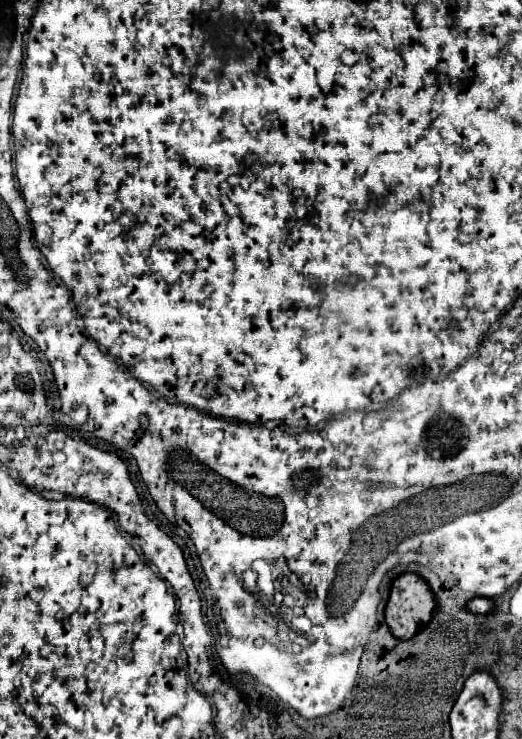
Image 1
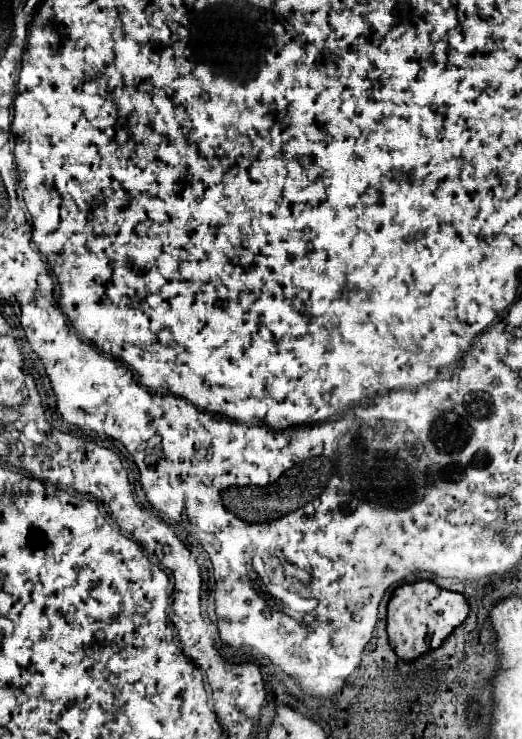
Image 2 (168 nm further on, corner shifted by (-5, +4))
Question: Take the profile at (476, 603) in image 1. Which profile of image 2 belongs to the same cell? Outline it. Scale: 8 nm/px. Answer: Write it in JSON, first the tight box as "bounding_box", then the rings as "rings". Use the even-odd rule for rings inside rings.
{"bounding_box":[386,580,468,662],"rings":[[[422,580],[416,584],[402,584],[394,590],[392,600],[388,602],[386,622],[390,646],[404,662],[418,660],[426,652],[440,648],[442,640],[446,640],[446,636],[466,620],[468,610],[468,602],[462,594],[442,590],[434,582]]]}

